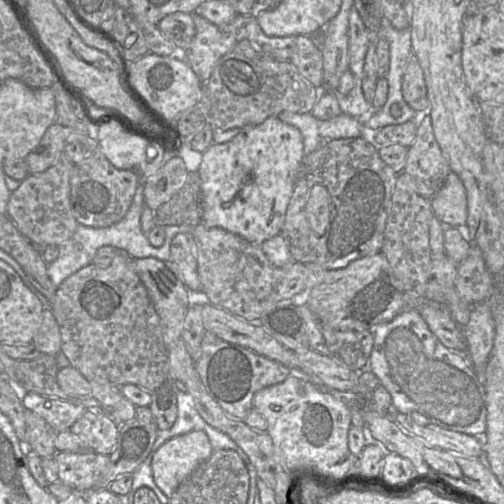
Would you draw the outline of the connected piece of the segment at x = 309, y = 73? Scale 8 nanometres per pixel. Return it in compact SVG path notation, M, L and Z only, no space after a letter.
M309 36L296 37L296 46L289 61L312 85L322 86L324 82L322 53Z

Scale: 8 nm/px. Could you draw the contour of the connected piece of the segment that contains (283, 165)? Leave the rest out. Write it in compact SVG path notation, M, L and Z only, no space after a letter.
M270 117L252 128L242 128L230 141L211 144L204 152L198 169L203 199L202 224L219 227L261 246L266 240L280 235L291 199L294 183L304 158L301 132L278 117Z

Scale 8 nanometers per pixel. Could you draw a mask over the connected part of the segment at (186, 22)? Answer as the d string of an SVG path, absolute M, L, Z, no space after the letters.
M176 12L162 18L158 29L178 49L187 50L195 36L195 24L191 14Z

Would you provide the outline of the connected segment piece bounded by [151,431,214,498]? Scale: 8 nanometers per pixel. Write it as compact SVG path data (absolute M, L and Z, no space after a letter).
M192 431L175 437L153 452L153 478L169 498L187 477L214 452L207 434Z

